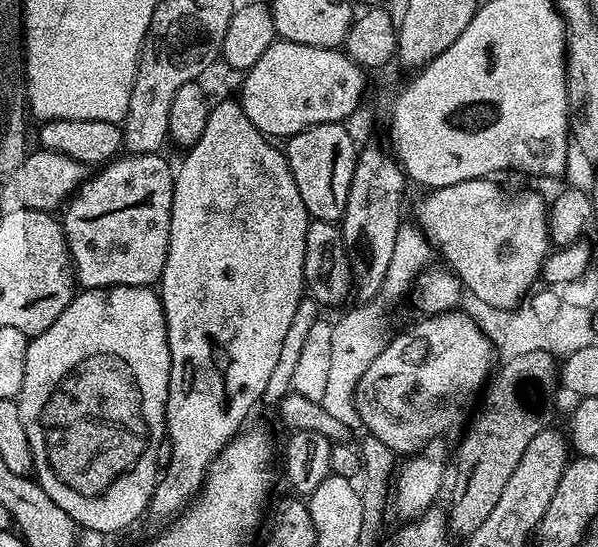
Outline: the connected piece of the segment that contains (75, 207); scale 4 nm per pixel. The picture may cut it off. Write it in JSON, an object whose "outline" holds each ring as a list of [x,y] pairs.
{"outline":[[[129,154],[128,156],[118,157],[108,163],[104,168],[98,169],[94,176],[86,177],[81,183],[76,194],[65,203],[63,215],[60,219],[61,227],[65,230],[65,239],[69,245],[69,255],[73,258],[73,269],[78,283],[86,290],[102,290],[108,286],[148,286],[160,283],[161,273],[167,260],[169,251],[169,233],[171,232],[171,208],[173,207],[173,179],[175,177],[174,167],[168,166],[164,162],[161,154]]]}

